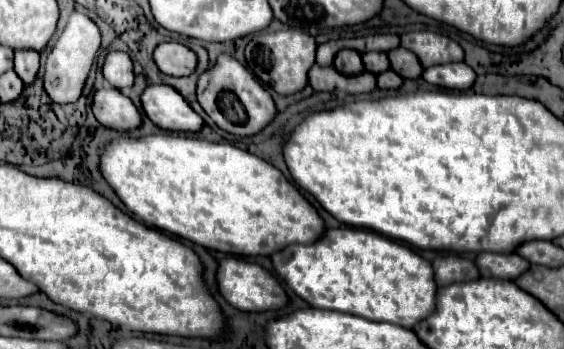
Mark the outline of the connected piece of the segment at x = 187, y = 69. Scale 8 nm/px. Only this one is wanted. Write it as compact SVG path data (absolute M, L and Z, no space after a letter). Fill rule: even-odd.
M160 44L154 60L168 76L190 76L198 66L198 56L184 44Z

